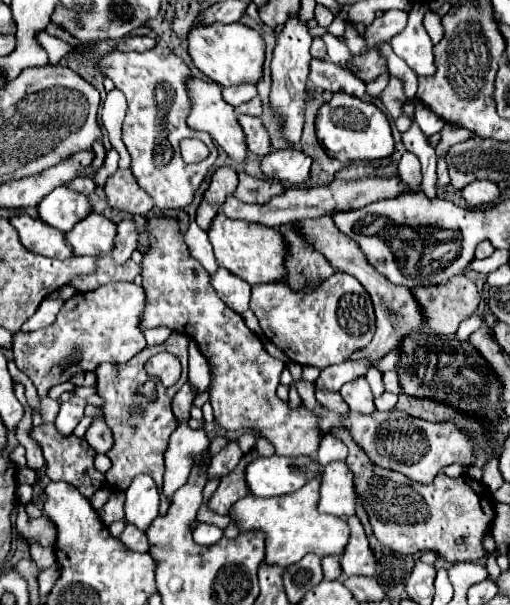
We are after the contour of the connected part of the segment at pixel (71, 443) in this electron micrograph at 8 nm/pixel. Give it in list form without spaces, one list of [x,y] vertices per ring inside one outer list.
[[[41,424],[31,428],[31,436],[33,440],[41,446],[43,450],[43,458],[45,458],[45,468],[47,468],[47,476],[51,480],[63,480],[73,484],[83,496],[91,498],[99,488],[105,486],[105,476],[101,472],[97,472],[93,468],[93,458],[95,458],[95,450],[87,444],[85,438],[77,438],[77,436],[65,436],[61,432],[57,432],[55,424]]]

